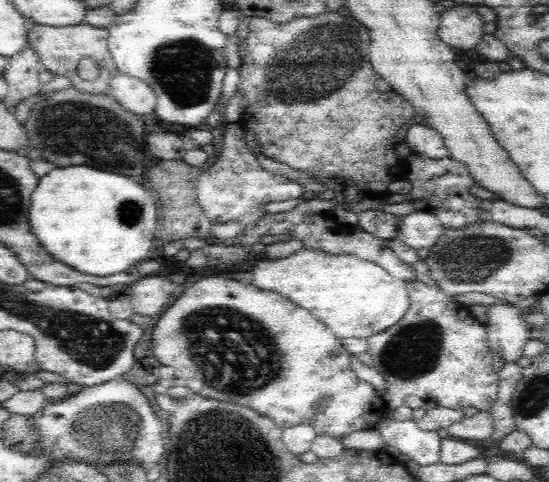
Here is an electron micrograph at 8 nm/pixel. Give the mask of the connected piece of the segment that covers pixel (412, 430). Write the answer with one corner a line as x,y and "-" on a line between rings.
382,417
376,428
380,431
385,446
394,446
416,461
419,466
440,463
441,438
436,430
422,430
414,419
394,421

